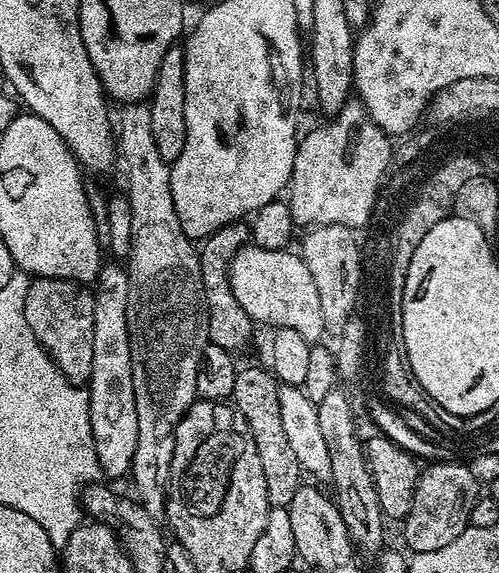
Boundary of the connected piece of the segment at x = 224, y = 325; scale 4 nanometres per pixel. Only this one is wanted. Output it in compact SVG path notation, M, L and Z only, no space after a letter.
M246 221L231 222L202 239L199 250L201 280L209 312L209 342L212 346L220 346L232 352L245 349L251 342L251 317L247 315L245 308L241 308L241 304L237 304L237 296L233 296L233 288L229 284L229 268L233 256L241 247L248 245L250 237L251 228Z

